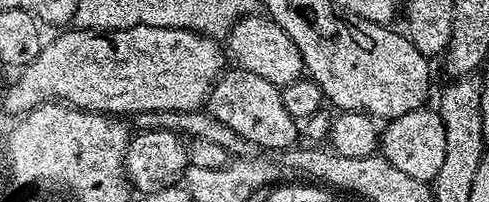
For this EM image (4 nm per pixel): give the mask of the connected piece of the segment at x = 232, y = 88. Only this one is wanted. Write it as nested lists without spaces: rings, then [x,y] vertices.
[[[238,67],[230,69],[228,68],[211,88],[211,94],[205,102],[206,112],[211,113],[213,119],[219,119],[221,123],[225,123],[225,127],[235,131],[237,135],[241,135],[241,139],[249,139],[249,143],[253,143],[260,150],[282,151],[292,148],[296,144],[295,136],[300,136],[301,129],[296,118],[291,117],[289,111],[285,111],[285,103],[281,103],[280,86],[269,83],[269,79],[261,79],[261,75],[253,75],[253,71],[248,69]]]

